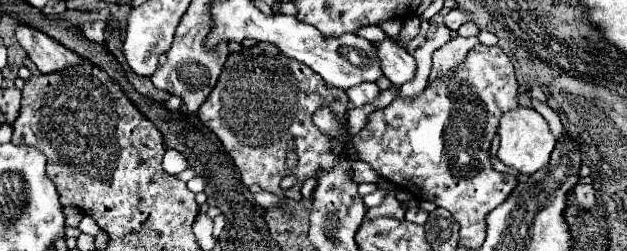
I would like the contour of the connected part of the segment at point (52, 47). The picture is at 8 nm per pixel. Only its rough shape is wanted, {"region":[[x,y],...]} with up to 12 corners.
{"region":[[28,25],[16,37],[40,73],[82,63],[74,51]]}

